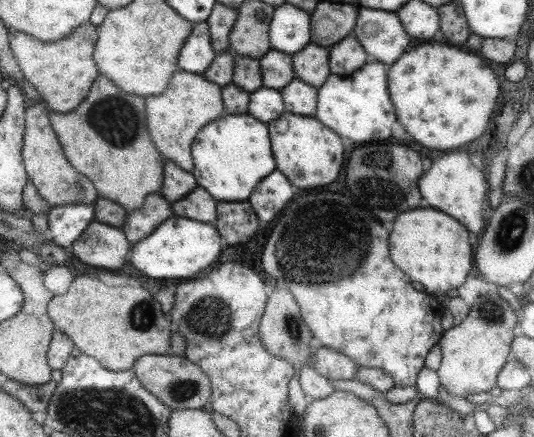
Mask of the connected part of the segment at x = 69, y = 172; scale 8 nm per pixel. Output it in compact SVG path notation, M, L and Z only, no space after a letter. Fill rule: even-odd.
M36 103L27 107L27 129L23 150L27 173L33 183L39 188L40 194L52 207L75 204L93 204L96 200L96 190L90 180L84 176L67 158L59 135L54 132L50 122L50 112L44 103Z

